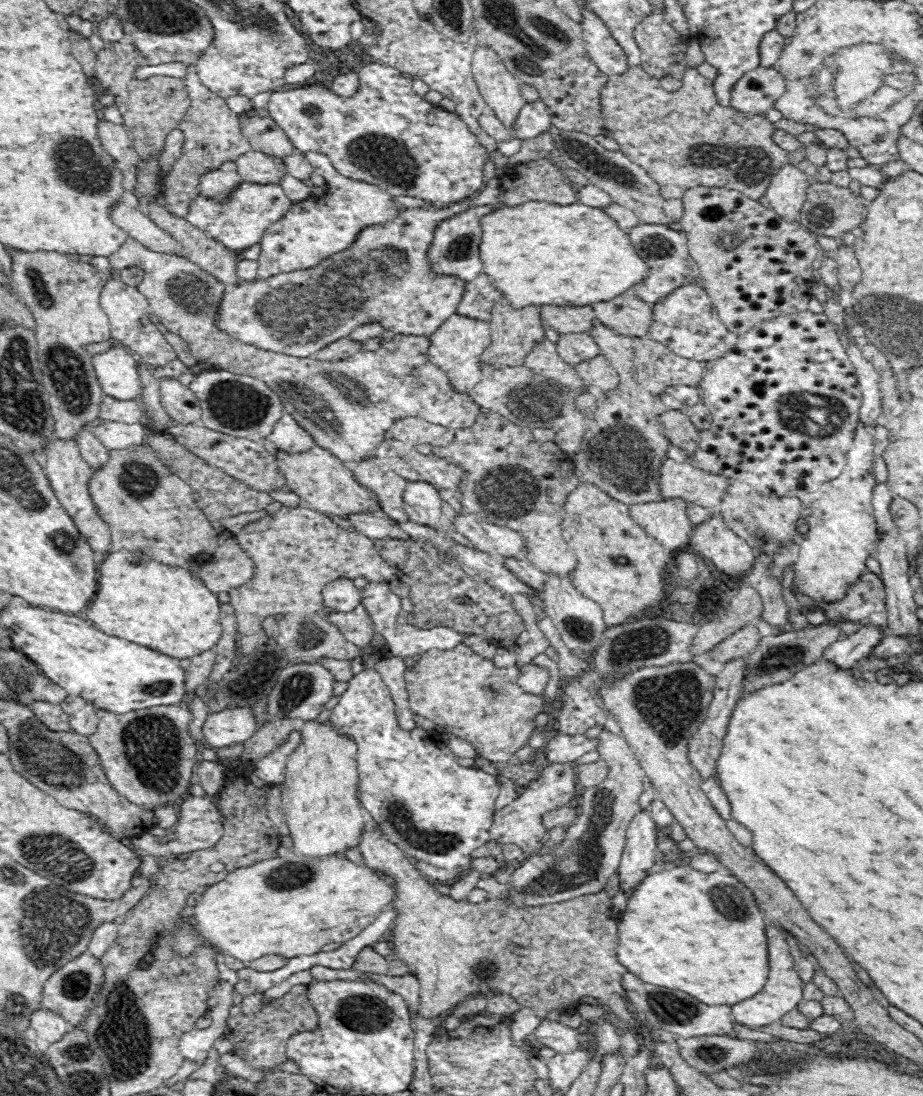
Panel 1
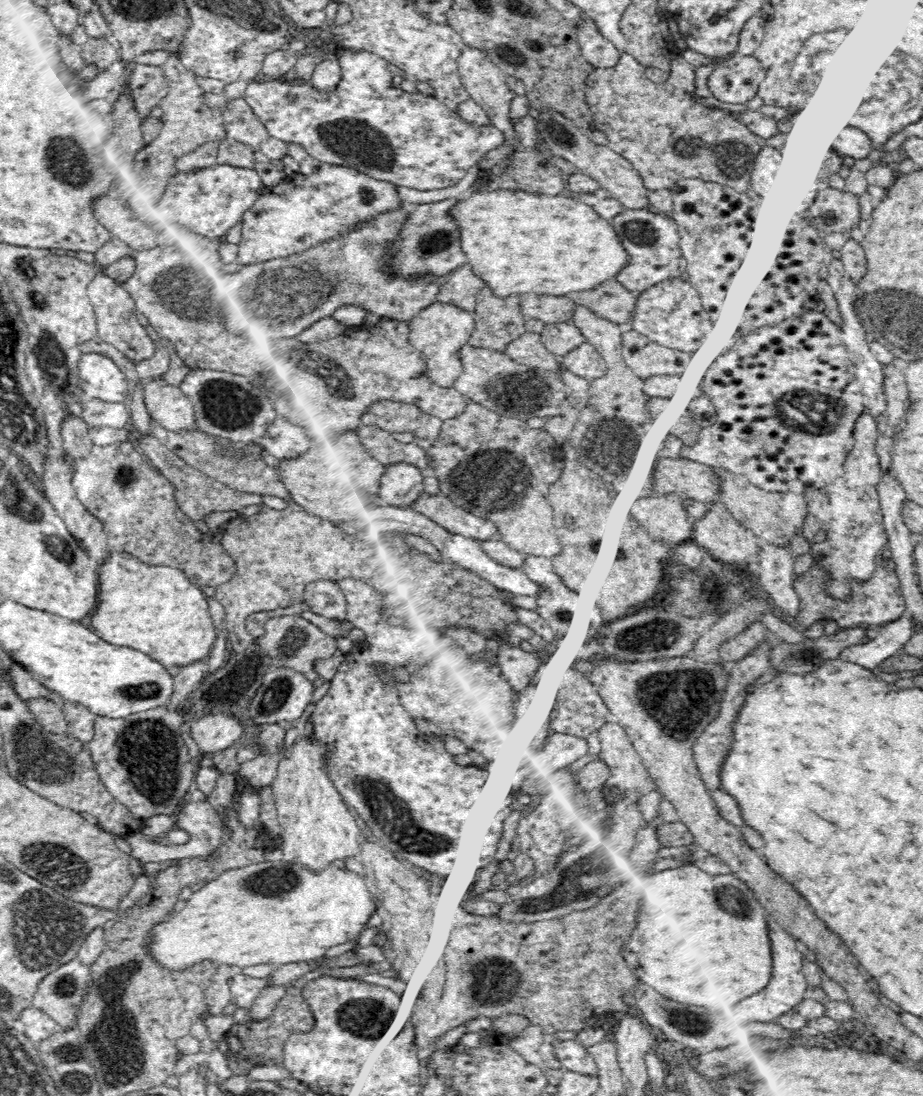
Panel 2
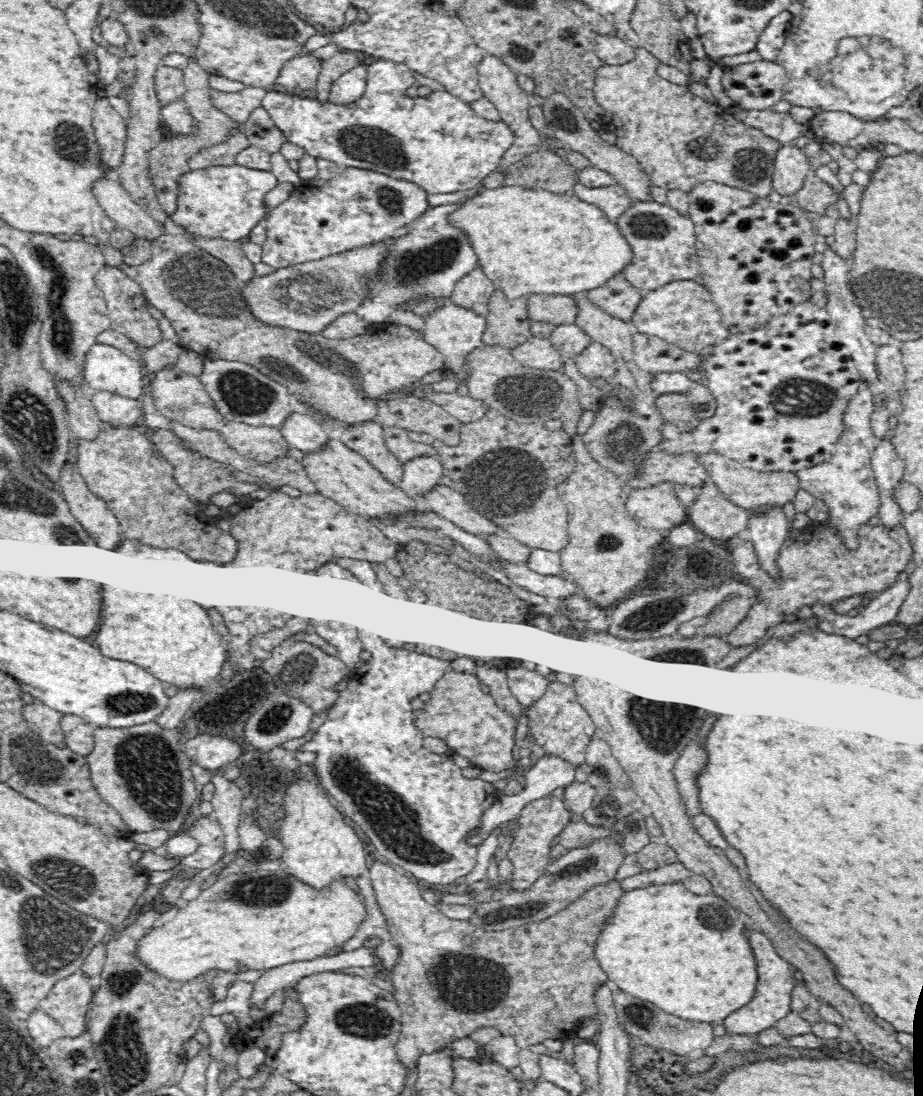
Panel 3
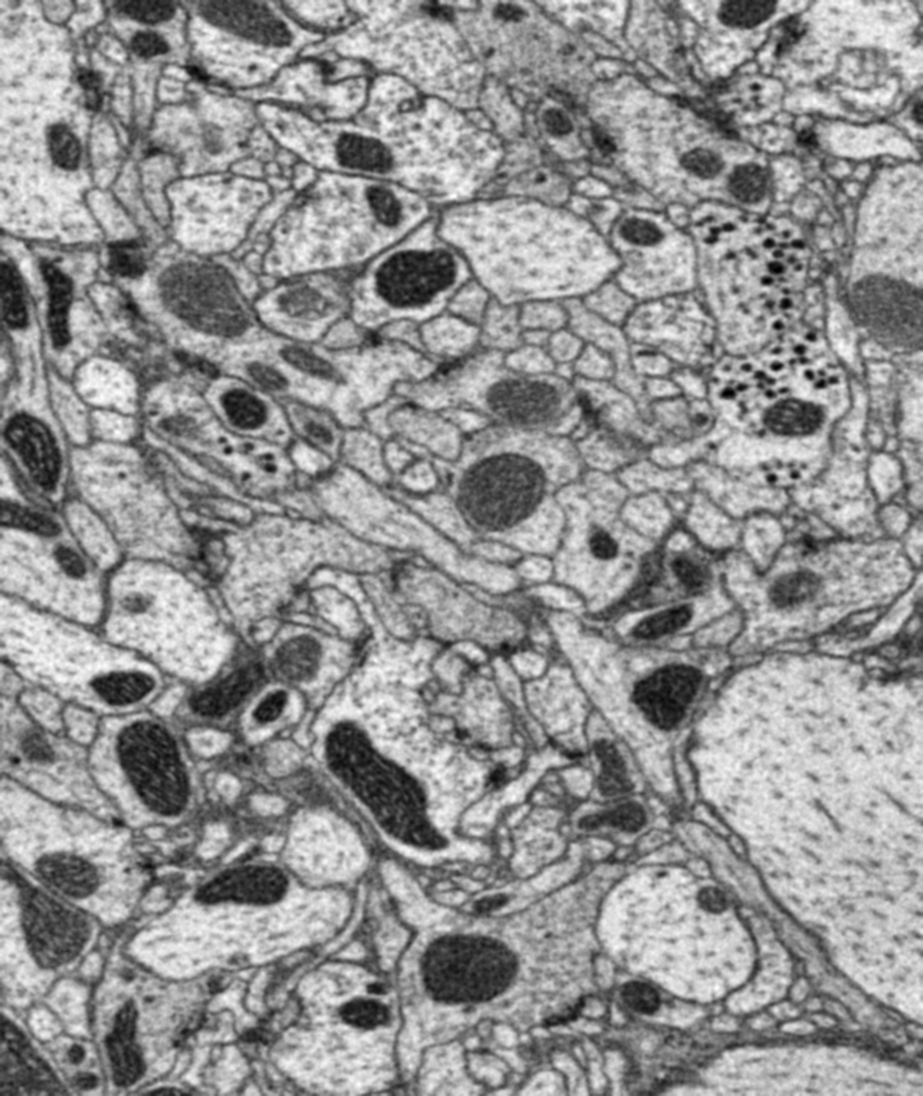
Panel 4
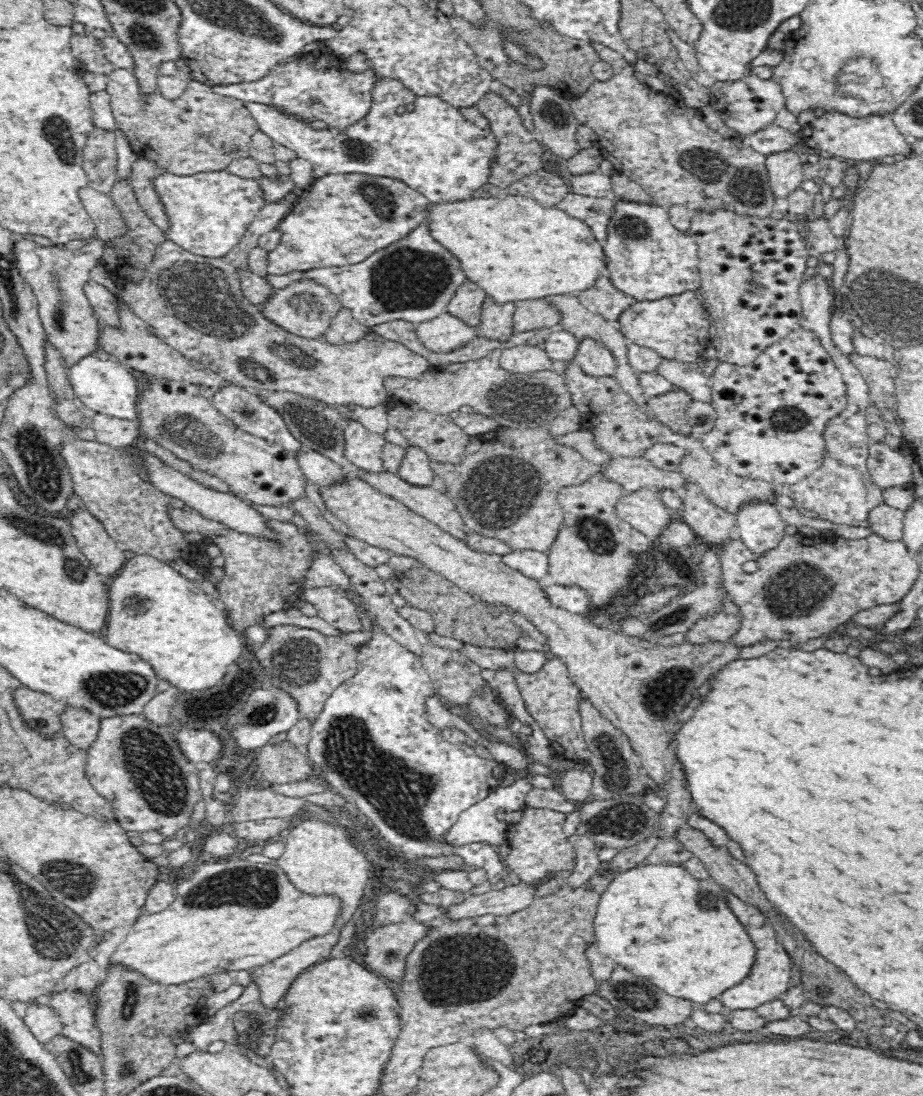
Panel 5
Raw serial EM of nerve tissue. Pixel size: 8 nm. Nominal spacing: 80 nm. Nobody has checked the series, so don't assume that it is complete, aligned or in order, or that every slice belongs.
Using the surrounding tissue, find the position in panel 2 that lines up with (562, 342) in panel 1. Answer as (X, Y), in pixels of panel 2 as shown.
(551, 332)

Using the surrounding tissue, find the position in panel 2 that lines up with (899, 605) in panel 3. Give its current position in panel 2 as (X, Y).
(913, 633)

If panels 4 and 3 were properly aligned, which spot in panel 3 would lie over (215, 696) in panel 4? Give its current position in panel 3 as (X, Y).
(212, 712)

